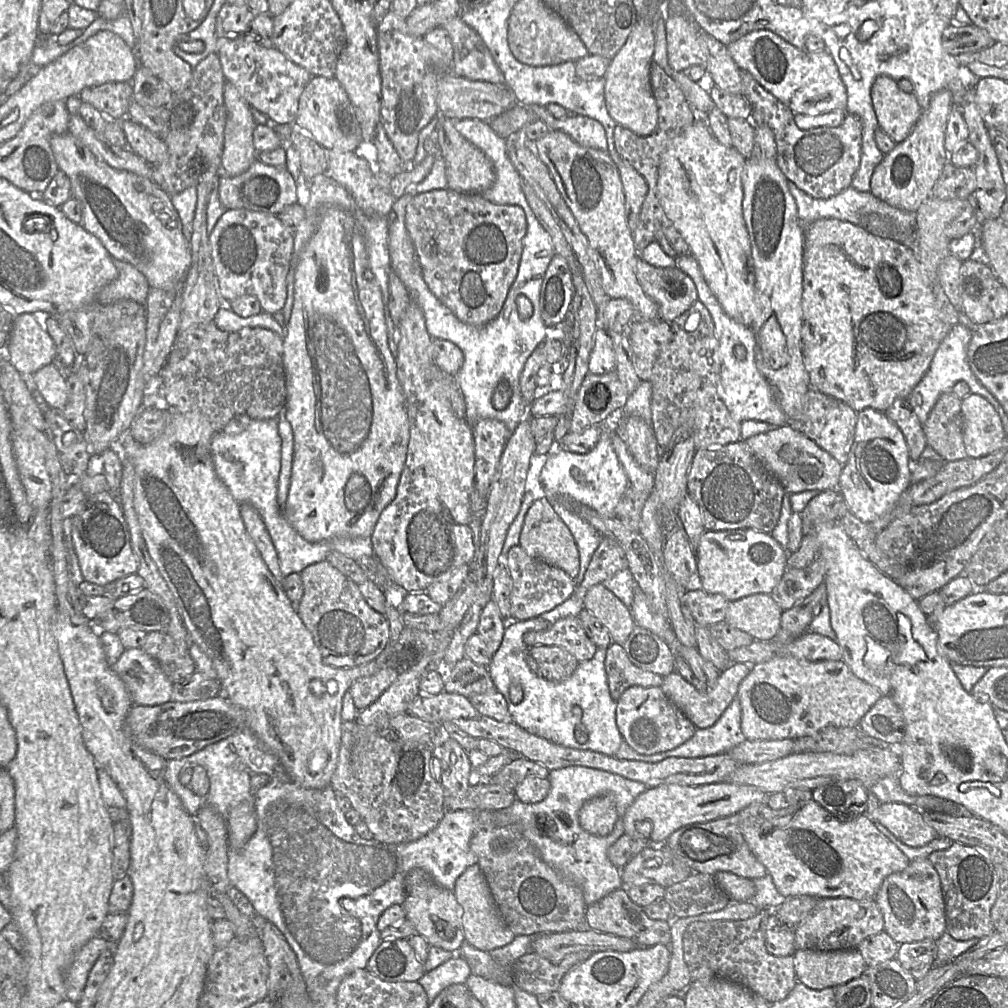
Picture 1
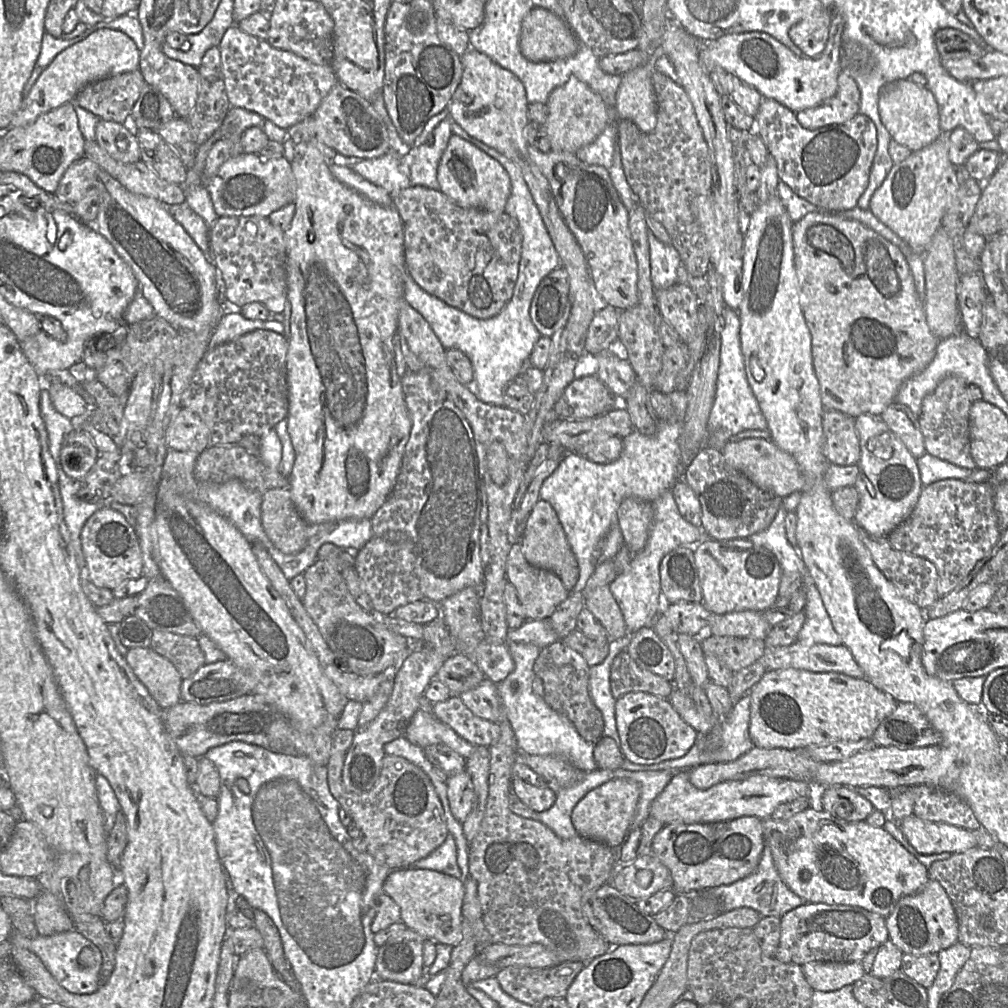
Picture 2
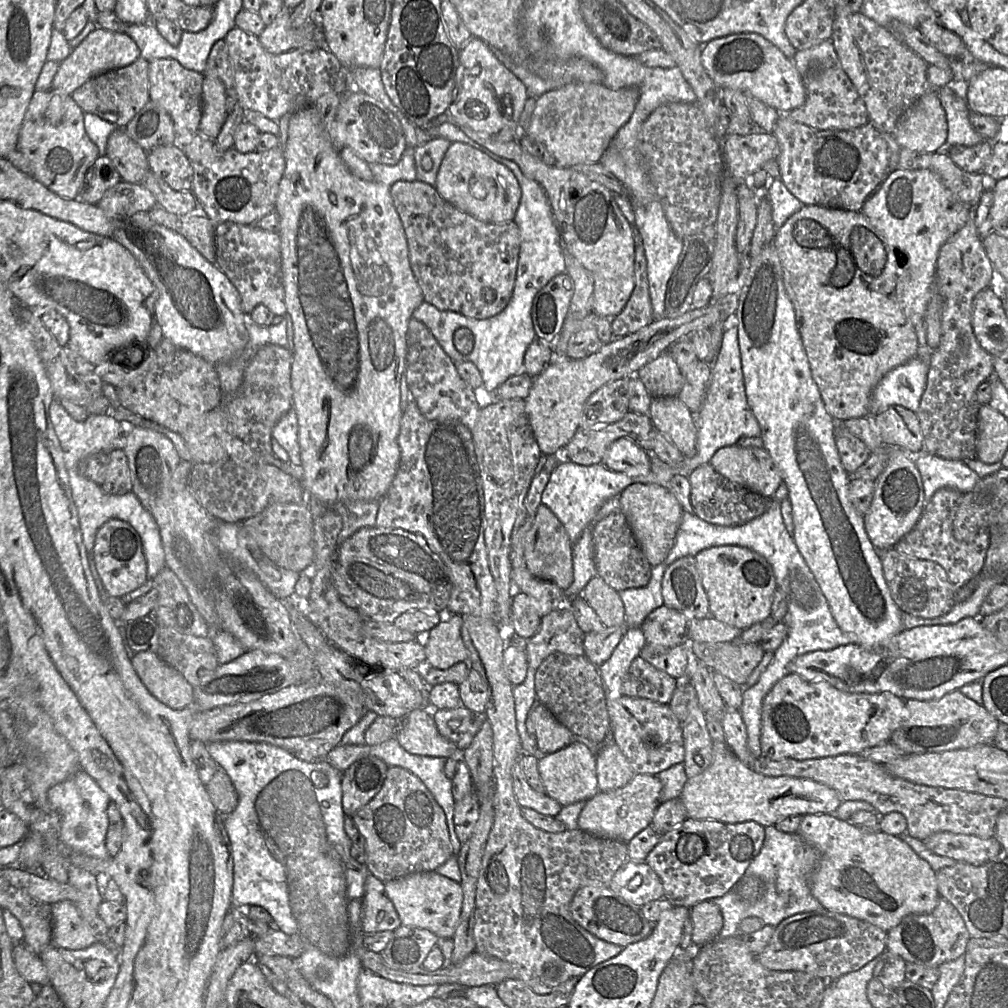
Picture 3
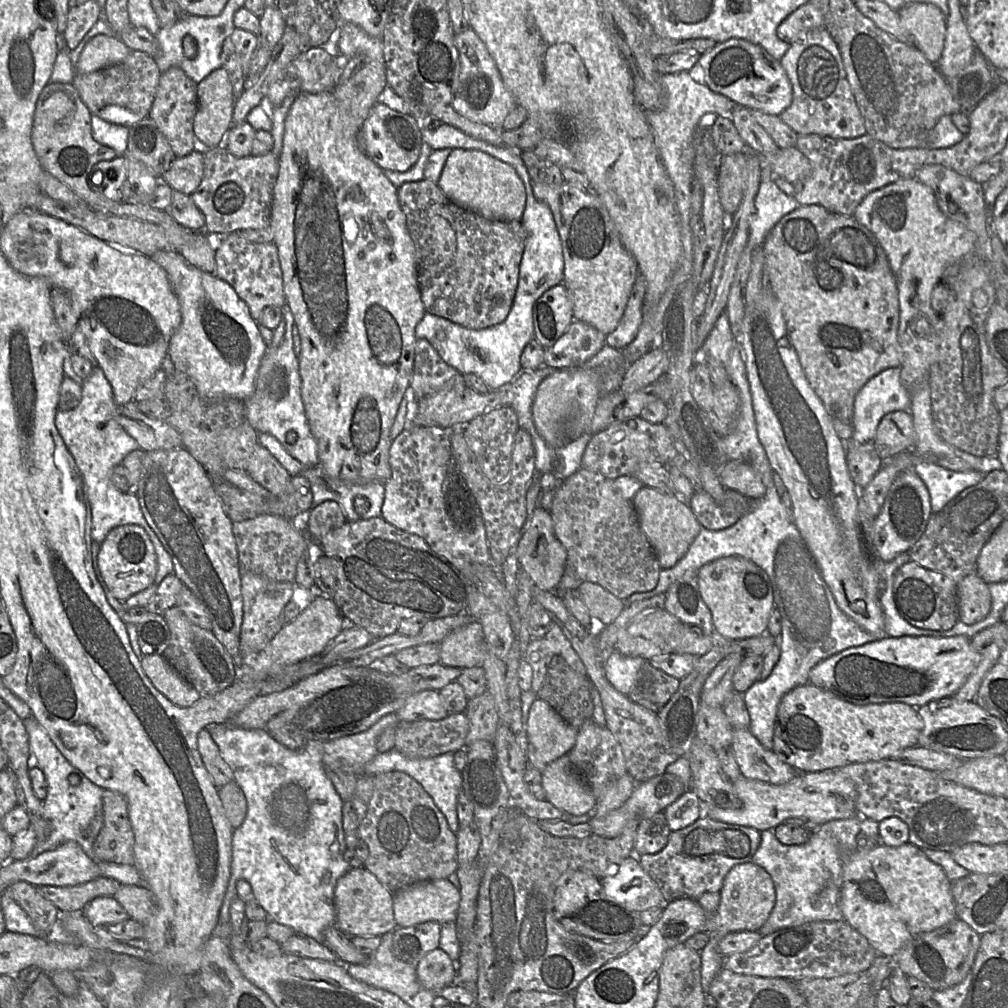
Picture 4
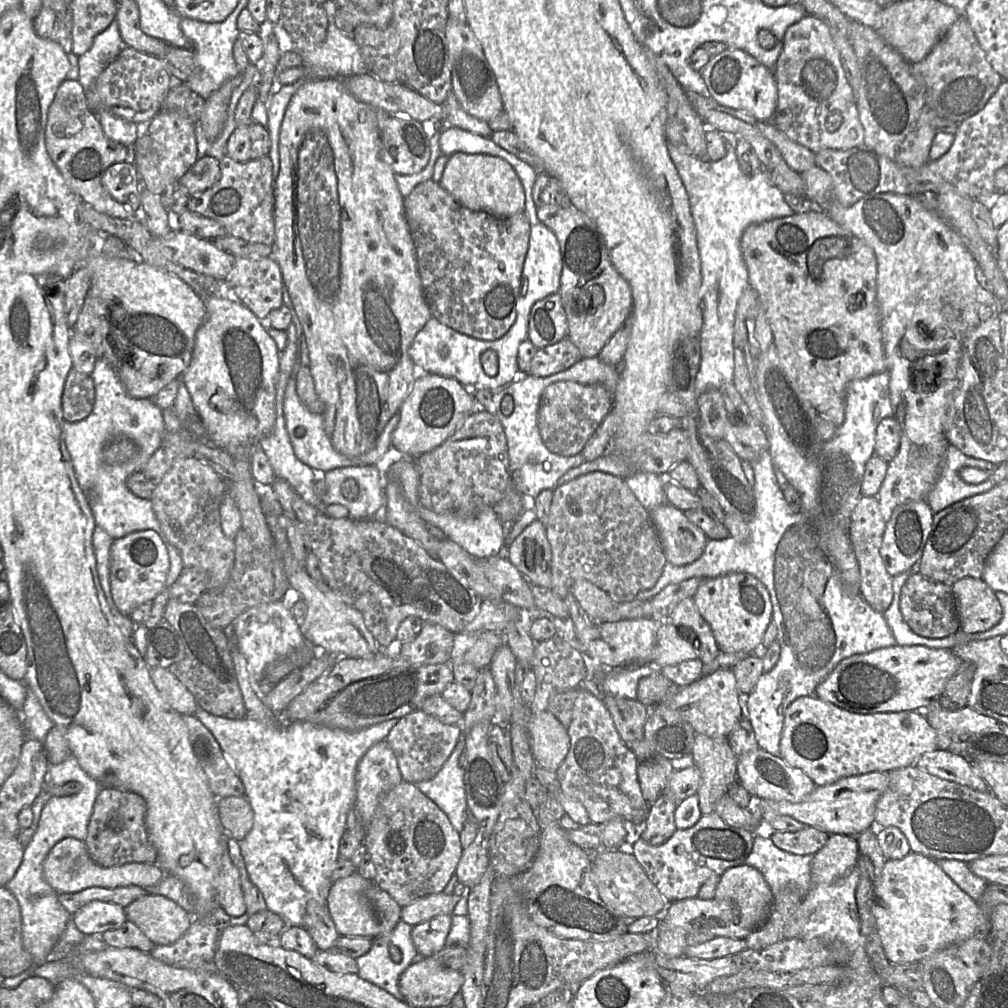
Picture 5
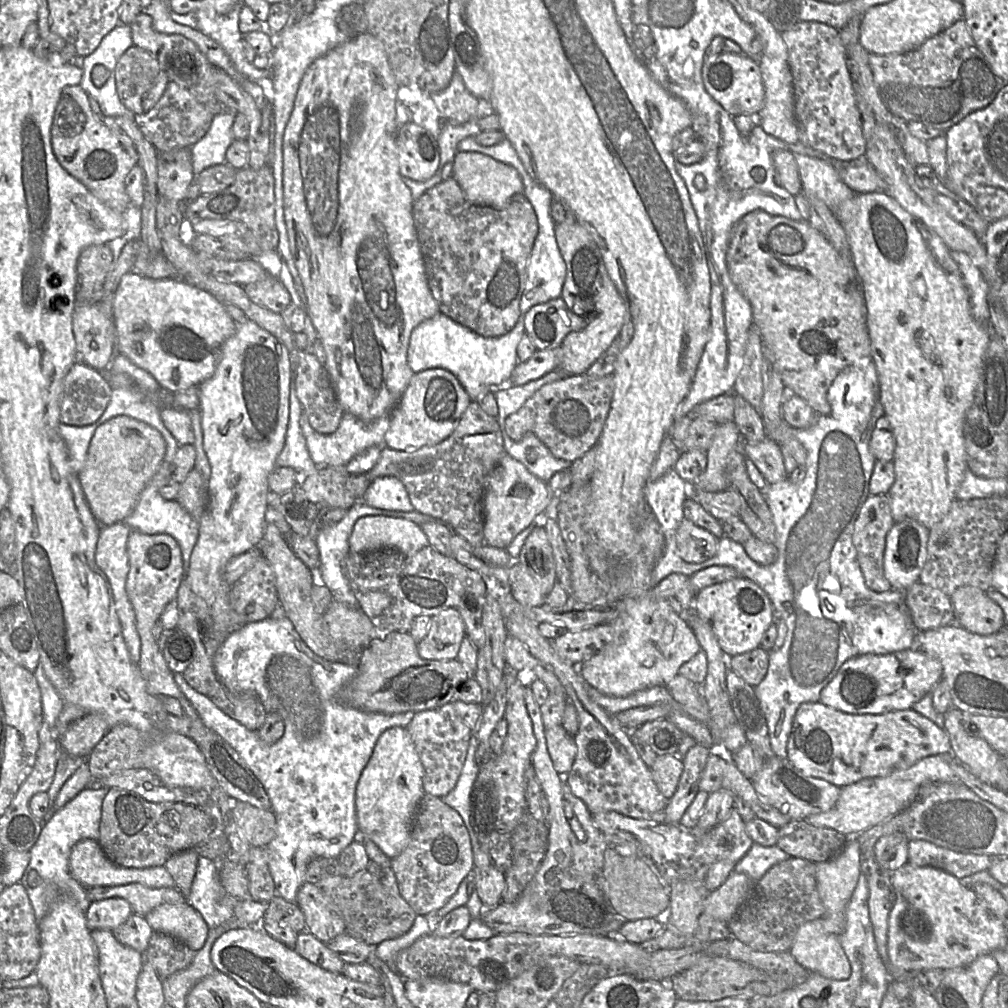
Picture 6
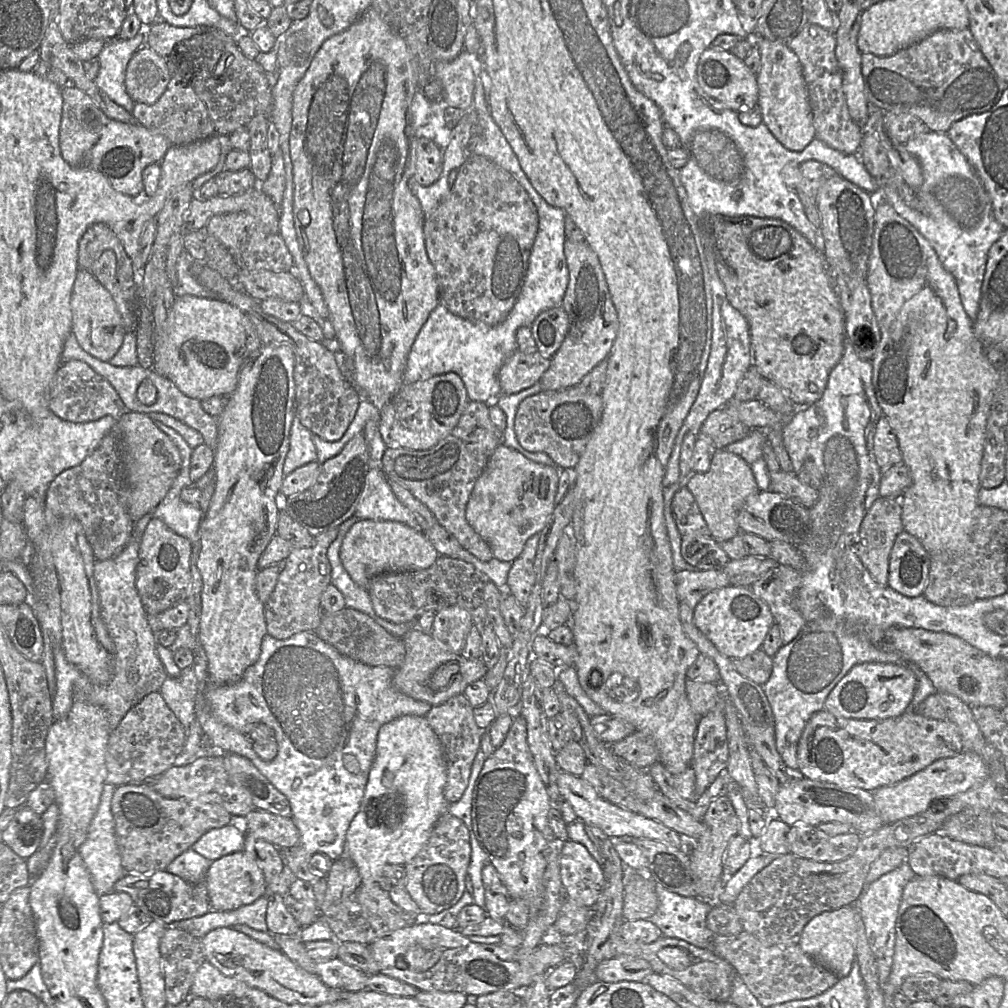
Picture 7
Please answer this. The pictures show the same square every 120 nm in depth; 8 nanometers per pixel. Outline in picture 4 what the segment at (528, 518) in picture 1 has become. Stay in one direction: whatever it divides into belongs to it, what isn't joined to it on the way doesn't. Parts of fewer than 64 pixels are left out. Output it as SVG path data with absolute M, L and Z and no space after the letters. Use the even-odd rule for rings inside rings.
M539 506L535 509L529 526L522 532L516 544L516 555L520 567L529 575L534 587L555 591L564 575L567 552L554 533L549 511Z

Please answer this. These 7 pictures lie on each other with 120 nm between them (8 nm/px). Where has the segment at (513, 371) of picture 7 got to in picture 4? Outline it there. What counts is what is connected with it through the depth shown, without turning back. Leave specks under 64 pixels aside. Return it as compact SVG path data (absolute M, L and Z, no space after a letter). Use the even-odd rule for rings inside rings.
M574 320L565 333L544 350L544 366L566 369L584 365L606 344L606 336L592 325Z

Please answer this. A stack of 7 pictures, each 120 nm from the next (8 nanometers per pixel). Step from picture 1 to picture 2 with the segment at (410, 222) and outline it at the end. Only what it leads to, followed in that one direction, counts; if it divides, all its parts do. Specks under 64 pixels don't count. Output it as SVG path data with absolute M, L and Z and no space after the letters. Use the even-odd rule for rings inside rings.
M410 185L391 195L404 226L404 257L408 274L427 293L478 319L497 315L513 294L518 276L522 234L517 220L504 212L460 207L440 190Z

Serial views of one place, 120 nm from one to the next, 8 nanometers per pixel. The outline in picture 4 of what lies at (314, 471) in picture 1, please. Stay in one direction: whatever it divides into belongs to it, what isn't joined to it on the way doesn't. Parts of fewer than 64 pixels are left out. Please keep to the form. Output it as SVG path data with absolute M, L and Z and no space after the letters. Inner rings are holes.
M332 90L317 94L297 94L289 109L284 127L283 147L278 157L279 170L273 189L269 229L278 250L282 271L285 302L290 307L300 335L298 357L301 378L301 399L311 434L317 443L318 466L330 477L358 484L384 483L390 476L390 430L399 404L409 388L415 355L415 328L426 313L421 300L415 246L407 228L406 217L400 207L397 188L384 171L362 150L358 142L359 128L348 112L336 100Z

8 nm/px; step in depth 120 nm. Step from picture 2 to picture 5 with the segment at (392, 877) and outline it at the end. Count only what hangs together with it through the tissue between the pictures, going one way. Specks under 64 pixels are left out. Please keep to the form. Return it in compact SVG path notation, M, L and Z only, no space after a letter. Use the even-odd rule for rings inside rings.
M443 892L427 895L401 907L401 920L414 926L437 915L452 915L458 900L458 896L447 895Z

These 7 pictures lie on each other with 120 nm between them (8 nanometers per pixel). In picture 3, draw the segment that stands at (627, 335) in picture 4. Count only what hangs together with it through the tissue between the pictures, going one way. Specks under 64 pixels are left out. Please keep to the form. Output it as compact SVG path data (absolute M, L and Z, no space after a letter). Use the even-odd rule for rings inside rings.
M633 225L634 288L622 311L611 319L613 338L634 334L654 321L642 239Z

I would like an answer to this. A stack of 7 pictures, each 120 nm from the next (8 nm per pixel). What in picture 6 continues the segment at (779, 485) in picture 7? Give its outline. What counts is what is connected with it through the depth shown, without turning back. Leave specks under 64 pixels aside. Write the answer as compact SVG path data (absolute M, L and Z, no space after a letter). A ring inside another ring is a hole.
M766 438L757 443L745 442L742 453L759 470L767 485L781 482L788 477L779 445Z

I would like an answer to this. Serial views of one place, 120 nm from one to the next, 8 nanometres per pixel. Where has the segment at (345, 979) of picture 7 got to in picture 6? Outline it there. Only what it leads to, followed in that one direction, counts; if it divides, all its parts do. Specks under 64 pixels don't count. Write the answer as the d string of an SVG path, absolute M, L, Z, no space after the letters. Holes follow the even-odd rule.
M307 931L298 933L293 949L303 958L326 971L342 974L345 962L330 951L326 944Z

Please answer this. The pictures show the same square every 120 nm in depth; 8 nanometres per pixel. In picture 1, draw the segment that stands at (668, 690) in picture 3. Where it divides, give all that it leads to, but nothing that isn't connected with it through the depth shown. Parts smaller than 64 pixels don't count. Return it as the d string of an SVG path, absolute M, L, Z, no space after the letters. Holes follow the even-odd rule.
M612 643L606 651L605 671L608 688L617 701L630 686L661 687L664 677L633 664L622 645Z

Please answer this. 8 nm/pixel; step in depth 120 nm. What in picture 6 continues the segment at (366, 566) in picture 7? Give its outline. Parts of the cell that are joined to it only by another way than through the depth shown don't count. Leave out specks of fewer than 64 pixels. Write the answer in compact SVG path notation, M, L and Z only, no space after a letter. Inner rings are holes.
M377 515L363 516L355 522L348 545L351 552L390 548L413 554L429 546L429 542L415 523L404 518Z

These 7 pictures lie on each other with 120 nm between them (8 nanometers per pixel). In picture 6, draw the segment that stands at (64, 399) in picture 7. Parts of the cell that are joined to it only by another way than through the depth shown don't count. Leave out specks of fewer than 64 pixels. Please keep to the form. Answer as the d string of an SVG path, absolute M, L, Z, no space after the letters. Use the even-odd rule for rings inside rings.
M74 363L63 383L60 423L86 426L96 422L111 399L112 388L102 372Z

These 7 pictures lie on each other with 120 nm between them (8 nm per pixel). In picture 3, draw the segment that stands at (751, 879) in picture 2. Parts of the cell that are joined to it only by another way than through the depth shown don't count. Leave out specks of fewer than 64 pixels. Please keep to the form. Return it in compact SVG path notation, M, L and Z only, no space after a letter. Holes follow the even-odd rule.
M775 825L766 826L763 846L745 873L759 877L764 882L765 891L755 902L741 899L734 889L713 899L723 917L723 926L718 938L741 935L739 925L747 917L758 917L765 925L777 927L784 919L795 914L823 909L811 891L811 879L819 863L820 854L817 849L798 833L788 834L779 831Z

